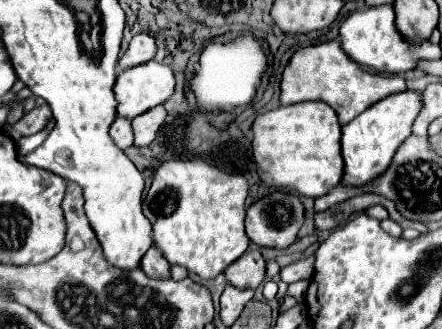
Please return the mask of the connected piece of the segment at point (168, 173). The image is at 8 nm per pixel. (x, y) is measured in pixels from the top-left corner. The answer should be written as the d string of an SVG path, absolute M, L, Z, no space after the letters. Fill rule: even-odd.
M200 158L160 164L142 202L154 228L154 246L170 264L182 266L204 280L218 276L248 248L248 236L244 234L246 196L248 182L242 174L222 172Z

